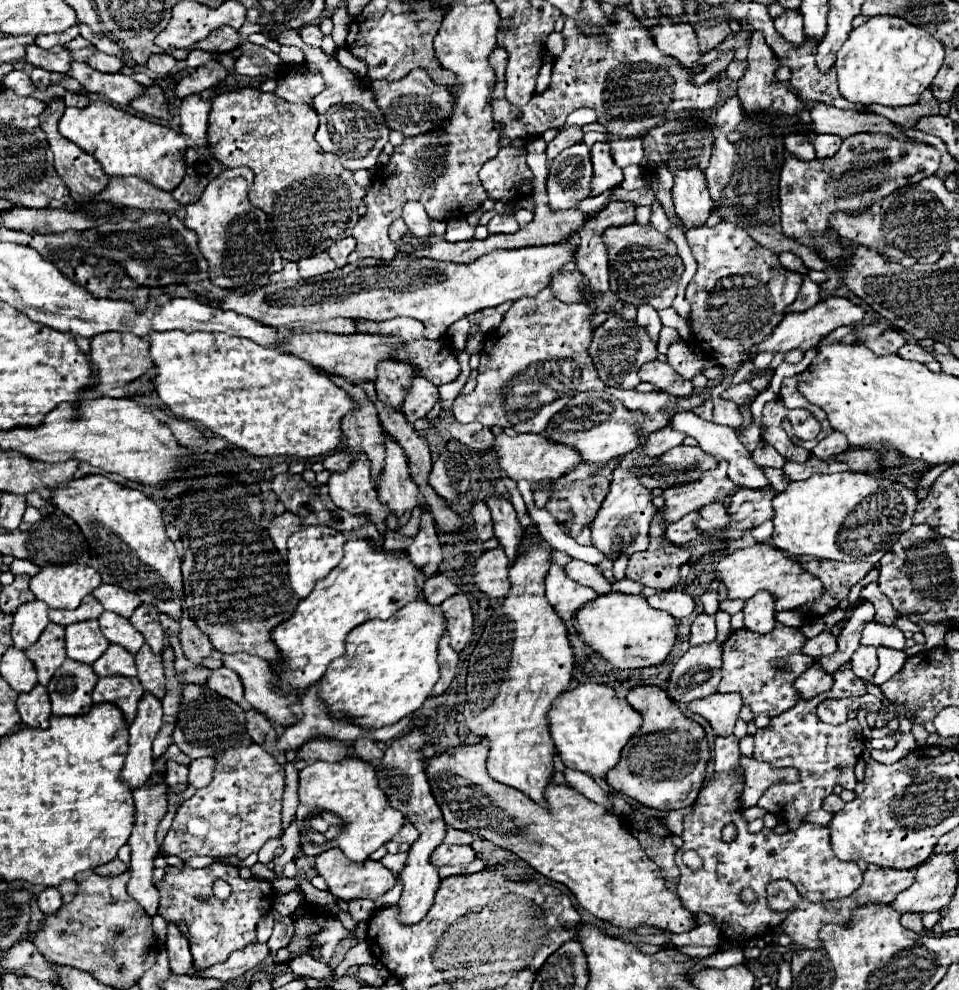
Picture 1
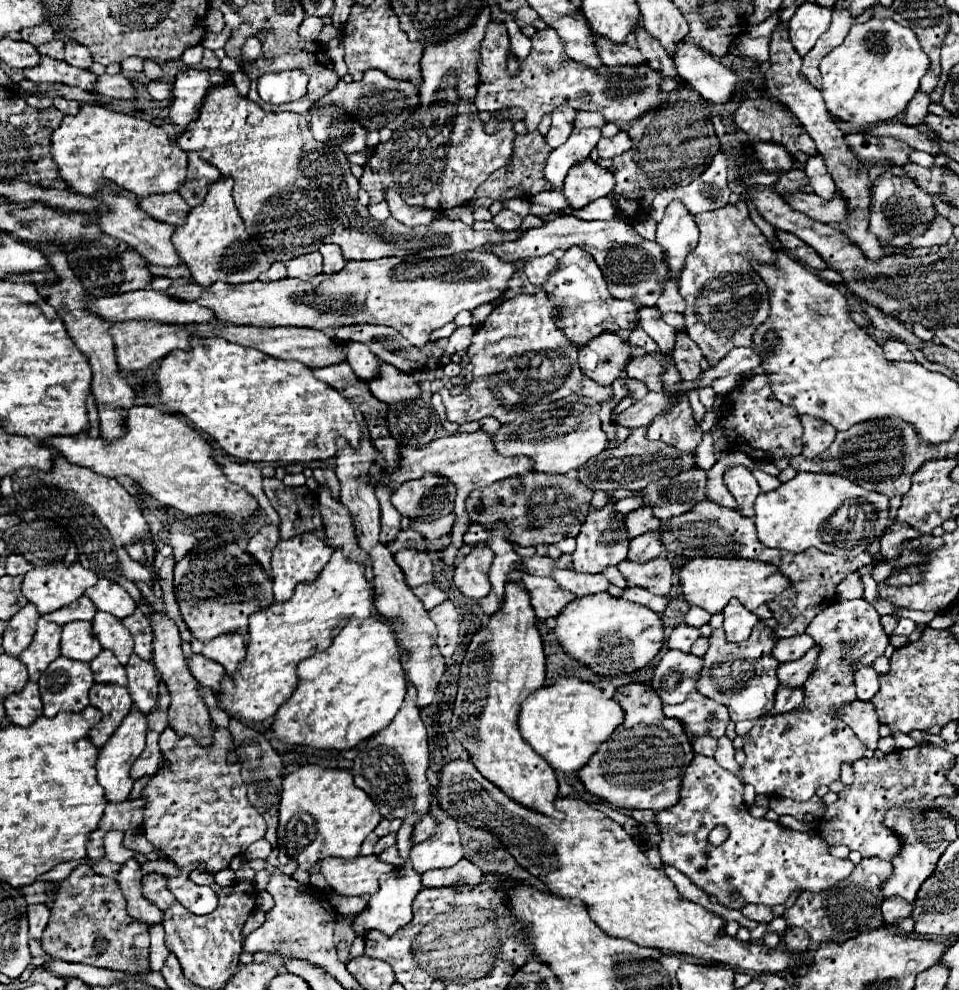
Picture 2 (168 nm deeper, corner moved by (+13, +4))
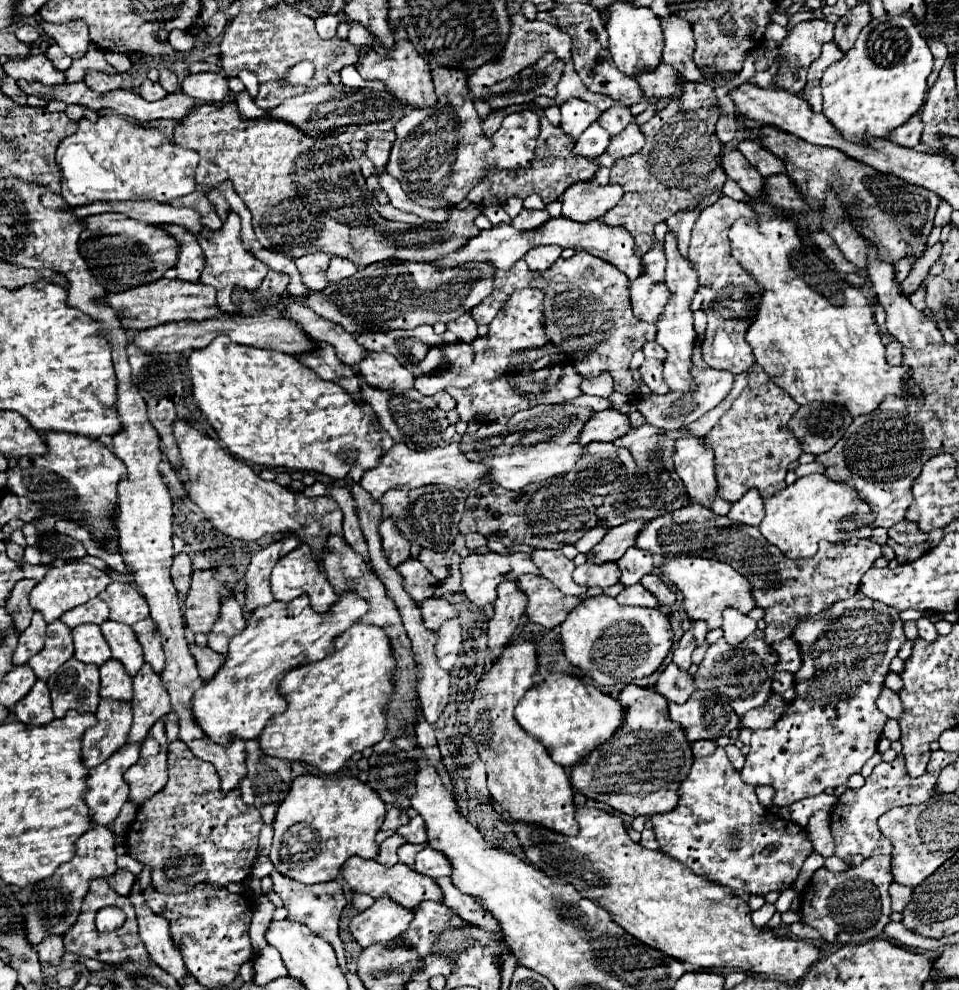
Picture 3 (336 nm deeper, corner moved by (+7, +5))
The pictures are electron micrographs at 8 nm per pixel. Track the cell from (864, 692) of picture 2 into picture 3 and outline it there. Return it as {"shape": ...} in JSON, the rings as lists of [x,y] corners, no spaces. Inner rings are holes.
{"shape":[[[883,687],[881,691],[883,691],[883,693],[879,693],[879,697],[877,697],[877,709],[879,709],[879,711],[883,711],[887,717],[897,719],[897,717],[899,717],[899,713],[903,711],[903,709],[901,709],[901,701],[899,701],[899,697],[897,697],[897,693],[895,693],[895,691],[891,691],[891,689],[887,689],[887,687]]]}

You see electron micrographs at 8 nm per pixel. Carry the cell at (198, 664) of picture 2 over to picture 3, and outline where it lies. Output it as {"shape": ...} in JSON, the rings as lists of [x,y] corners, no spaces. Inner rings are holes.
{"shape":[[[189,645],[191,649],[191,655],[195,657],[197,661],[197,667],[199,667],[199,675],[205,679],[205,681],[211,681],[213,675],[221,669],[221,665],[225,663],[225,657],[211,651],[209,647],[199,647],[199,645]]]}

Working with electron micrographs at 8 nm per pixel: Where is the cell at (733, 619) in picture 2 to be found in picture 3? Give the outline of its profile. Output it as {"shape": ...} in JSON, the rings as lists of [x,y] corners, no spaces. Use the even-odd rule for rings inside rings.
{"shape":[[[727,607],[723,611],[723,633],[727,643],[731,645],[739,645],[743,639],[747,639],[753,631],[757,629],[757,621],[753,621],[751,617],[747,617],[745,613]]]}

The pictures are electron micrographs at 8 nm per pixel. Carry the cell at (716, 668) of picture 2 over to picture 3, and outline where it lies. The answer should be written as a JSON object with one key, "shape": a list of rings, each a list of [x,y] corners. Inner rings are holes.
{"shape":[[[757,629],[737,647],[731,647],[725,639],[719,639],[717,643],[709,645],[705,659],[699,663],[699,669],[695,673],[695,685],[697,689],[719,695],[719,699],[727,699],[735,713],[743,717],[747,711],[765,705],[771,697],[771,681],[777,661],[779,659],[775,651],[771,651],[771,645],[765,643],[761,629]]]}

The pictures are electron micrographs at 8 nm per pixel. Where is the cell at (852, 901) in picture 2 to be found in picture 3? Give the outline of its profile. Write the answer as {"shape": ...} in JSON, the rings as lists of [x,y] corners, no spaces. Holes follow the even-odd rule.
{"shape":[[[891,855],[869,857],[861,865],[841,873],[831,873],[821,867],[813,873],[801,897],[801,923],[815,927],[825,941],[839,945],[865,943],[881,937],[885,925],[891,921],[891,901],[887,893],[891,883]]]}

